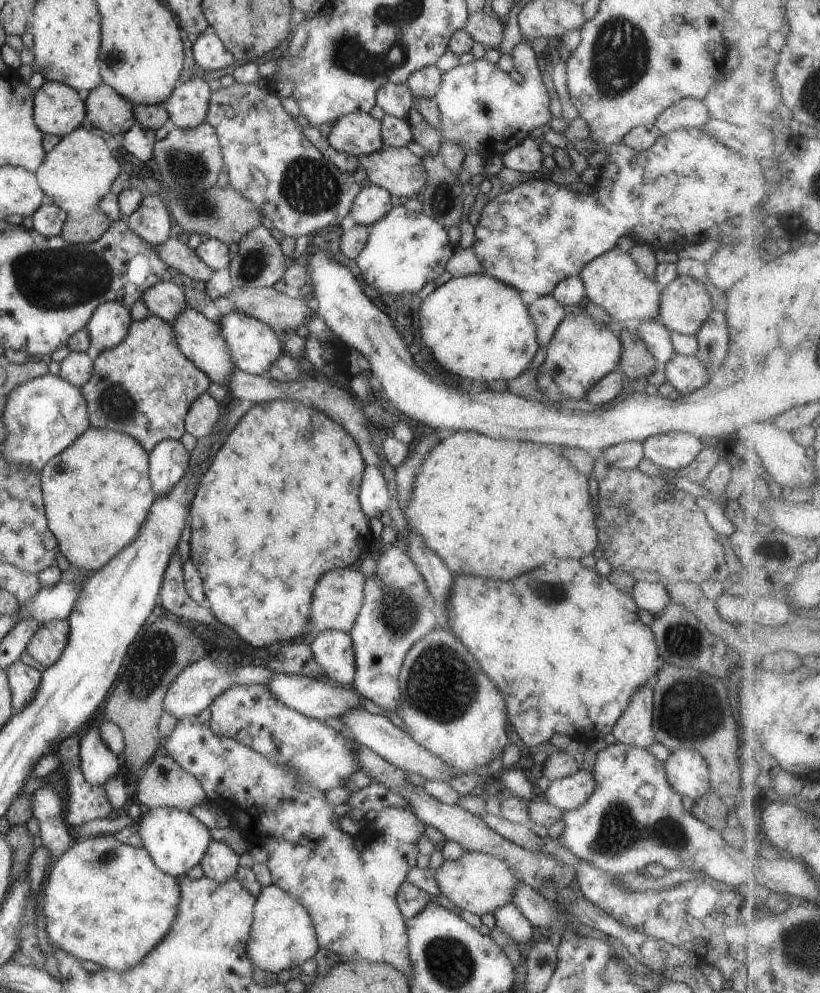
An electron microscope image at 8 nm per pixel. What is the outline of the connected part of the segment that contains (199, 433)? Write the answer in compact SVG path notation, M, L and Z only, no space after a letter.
M207 392L201 394L188 409L185 416L185 432L197 439L207 437L223 415L220 404Z

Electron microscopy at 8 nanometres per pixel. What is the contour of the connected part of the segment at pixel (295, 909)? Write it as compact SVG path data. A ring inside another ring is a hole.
M276 885L261 887L253 908L253 923L247 944L247 955L255 970L278 974L282 970L301 966L318 952L316 931L304 905Z

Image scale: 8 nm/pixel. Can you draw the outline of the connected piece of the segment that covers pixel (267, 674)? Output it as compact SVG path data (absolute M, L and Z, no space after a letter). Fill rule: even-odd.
M214 652L209 656L204 656L189 664L168 687L163 700L163 710L169 712L179 721L182 717L196 717L202 710L206 710L208 705L222 692L227 691L234 685L267 685L274 676L272 670L267 666L260 665L240 665L235 667L228 664L214 663Z

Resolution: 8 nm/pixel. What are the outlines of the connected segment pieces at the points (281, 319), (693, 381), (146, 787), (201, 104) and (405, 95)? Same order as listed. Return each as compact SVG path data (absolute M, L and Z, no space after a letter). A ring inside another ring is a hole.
M234 287L224 296L234 304L235 311L265 322L277 334L284 332L286 329L296 330L300 325L306 324L306 316L308 318L310 317L309 314L315 312L314 306L304 301L300 296L298 298L291 298L286 293L276 291L273 287L247 289Z
M676 354L661 368L664 370L665 380L672 383L682 396L702 388L712 375L696 354L690 356Z
M162 751L156 752L148 762L148 766L144 768L144 774L136 784L136 798L140 804L145 804L150 809L172 807L183 811L190 811L192 806L198 806L198 804L208 801L200 781L186 772L170 755L164 754Z
M196 78L181 83L166 101L169 118L177 127L196 128L205 122L211 90L205 79Z
M407 83L383 84L376 95L377 105L384 110L386 115L392 115L406 119L410 109L414 106L415 96L412 94Z

